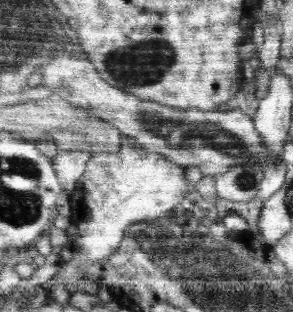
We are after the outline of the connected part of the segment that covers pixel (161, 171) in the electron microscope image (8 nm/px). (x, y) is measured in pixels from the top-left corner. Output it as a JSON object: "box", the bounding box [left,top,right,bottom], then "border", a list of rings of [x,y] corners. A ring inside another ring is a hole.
{"box":[51,147,195,289],"border":[[[121,147],[117,153],[95,153],[87,162],[85,171],[77,189],[68,197],[67,202],[72,208],[74,226],[69,230],[71,247],[65,253],[57,273],[51,279],[65,284],[66,287],[77,289],[75,283],[81,279],[81,267],[87,262],[102,262],[106,260],[122,242],[127,226],[157,219],[165,213],[172,213],[174,206],[181,203],[187,191],[195,189],[195,183],[187,181],[185,176],[187,167],[171,163],[169,159],[161,157],[159,153],[145,153],[139,147]],[[73,231],[79,231],[77,239],[71,239]],[[73,249],[77,249],[73,253]],[[71,283],[71,285],[69,285]]]}

